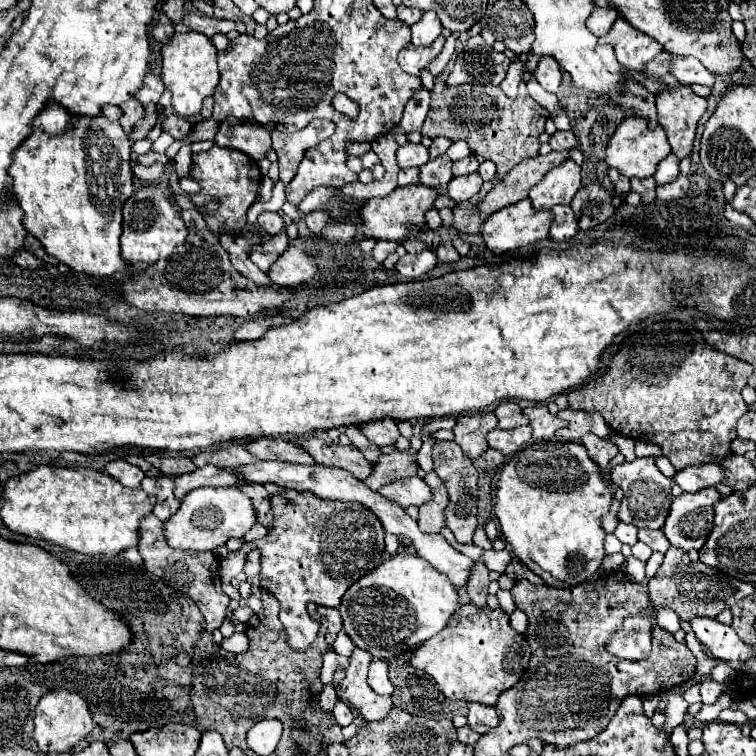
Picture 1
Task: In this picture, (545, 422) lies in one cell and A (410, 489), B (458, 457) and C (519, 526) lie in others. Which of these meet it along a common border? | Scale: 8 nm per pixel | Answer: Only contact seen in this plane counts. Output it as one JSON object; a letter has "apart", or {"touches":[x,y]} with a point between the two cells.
{"A":"apart","B":"apart","C":{"touches":[544,440]}}

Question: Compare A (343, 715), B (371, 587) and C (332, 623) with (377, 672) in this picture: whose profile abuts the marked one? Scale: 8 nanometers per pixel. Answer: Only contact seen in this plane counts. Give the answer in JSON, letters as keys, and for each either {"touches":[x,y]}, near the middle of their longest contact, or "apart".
{"A":"apart","B":{"touches":[378,658]},"C":"apart"}

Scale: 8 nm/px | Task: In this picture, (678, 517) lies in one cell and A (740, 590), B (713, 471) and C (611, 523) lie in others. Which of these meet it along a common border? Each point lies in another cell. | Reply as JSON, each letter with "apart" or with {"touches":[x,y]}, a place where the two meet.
{"A":{"touches":[679,548]},"B":{"touches":[698,490]},"C":"apart"}

